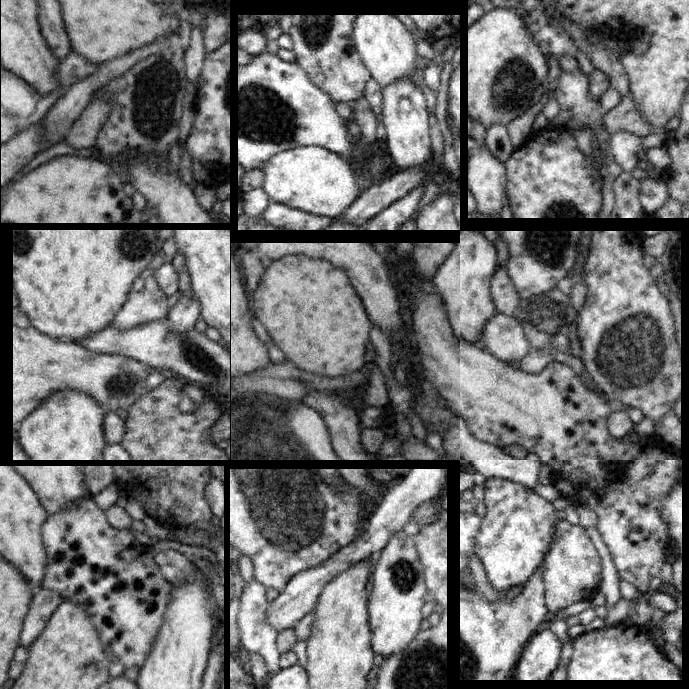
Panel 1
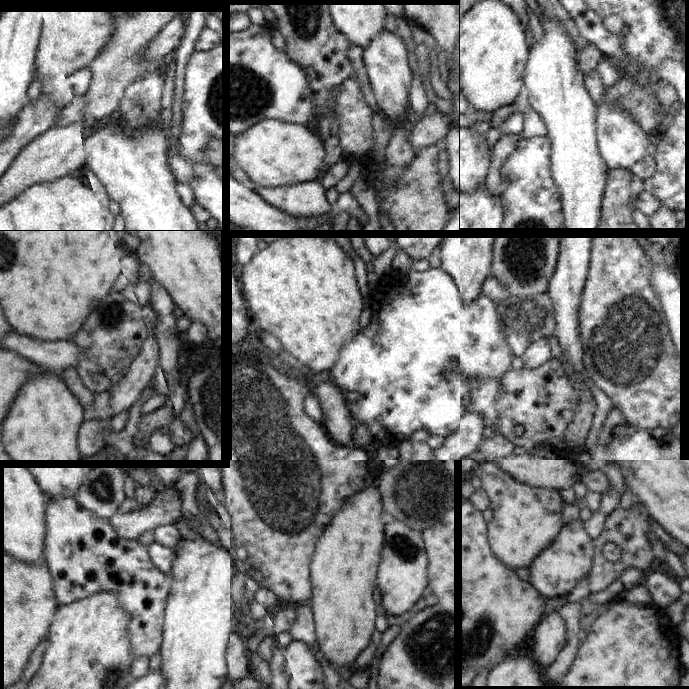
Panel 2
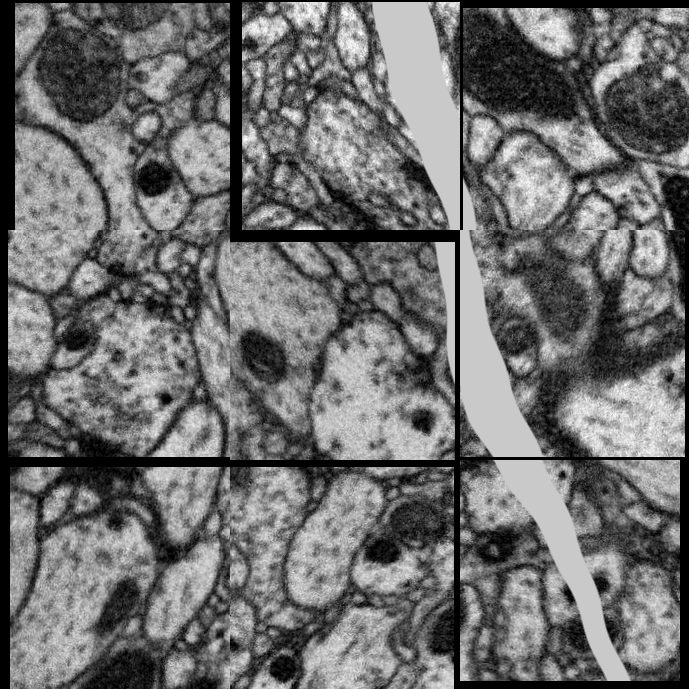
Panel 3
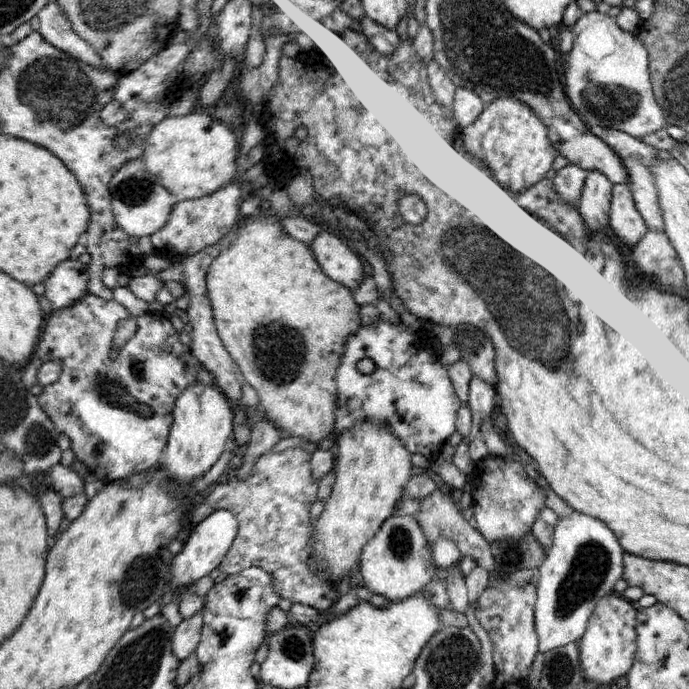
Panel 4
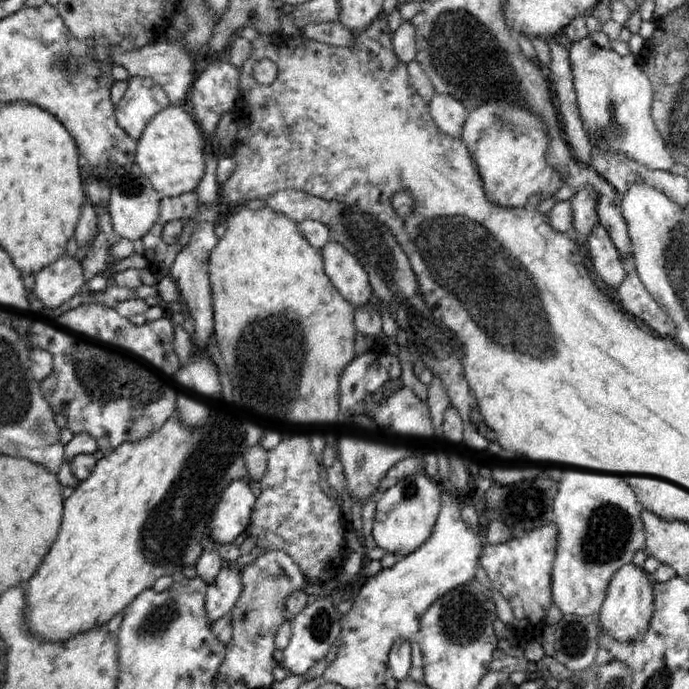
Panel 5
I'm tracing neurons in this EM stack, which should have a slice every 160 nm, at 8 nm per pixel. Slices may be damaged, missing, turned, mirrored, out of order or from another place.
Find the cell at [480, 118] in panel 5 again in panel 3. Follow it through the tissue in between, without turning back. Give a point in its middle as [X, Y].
[530, 178]

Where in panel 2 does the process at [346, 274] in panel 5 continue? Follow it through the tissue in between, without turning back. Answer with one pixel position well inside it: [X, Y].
[306, 200]

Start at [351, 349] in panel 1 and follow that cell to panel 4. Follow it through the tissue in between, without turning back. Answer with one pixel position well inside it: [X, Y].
[281, 319]

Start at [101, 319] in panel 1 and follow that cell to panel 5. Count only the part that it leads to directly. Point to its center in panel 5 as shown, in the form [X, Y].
[20, 174]

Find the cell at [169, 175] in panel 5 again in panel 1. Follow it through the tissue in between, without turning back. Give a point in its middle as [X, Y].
[310, 179]

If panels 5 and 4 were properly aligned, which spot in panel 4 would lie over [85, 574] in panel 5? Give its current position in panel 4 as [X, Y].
[68, 614]

